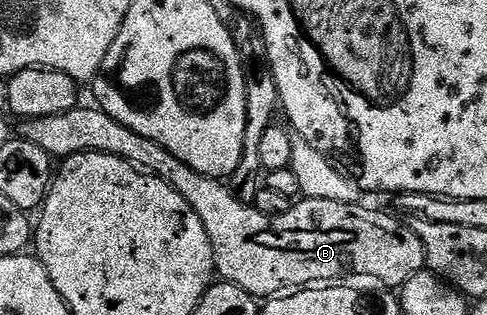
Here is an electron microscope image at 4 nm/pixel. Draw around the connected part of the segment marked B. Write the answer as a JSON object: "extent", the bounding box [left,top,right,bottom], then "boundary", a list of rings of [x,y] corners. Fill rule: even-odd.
{"extent":[19,107,426,299],"boundary":[[[78,107],[46,117],[31,117],[20,122],[19,133],[22,138],[53,159],[74,157],[80,153],[106,153],[128,161],[130,165],[140,167],[144,172],[160,177],[161,180],[179,191],[183,199],[199,215],[203,227],[207,231],[207,239],[211,239],[213,263],[216,272],[232,285],[243,287],[251,296],[258,299],[272,299],[290,291],[303,289],[327,289],[330,285],[348,285],[350,289],[360,289],[362,293],[372,294],[374,291],[397,291],[411,279],[411,275],[422,272],[426,268],[425,248],[408,224],[396,221],[389,213],[380,213],[377,209],[364,209],[364,204],[348,205],[335,203],[331,199],[298,200],[283,215],[268,217],[260,213],[252,204],[243,202],[236,192],[224,180],[207,175],[199,175],[187,163],[175,159],[171,151],[159,147],[151,139],[143,139],[143,135],[135,135],[131,127],[123,127],[111,115],[107,115],[100,107],[84,109]]]}

